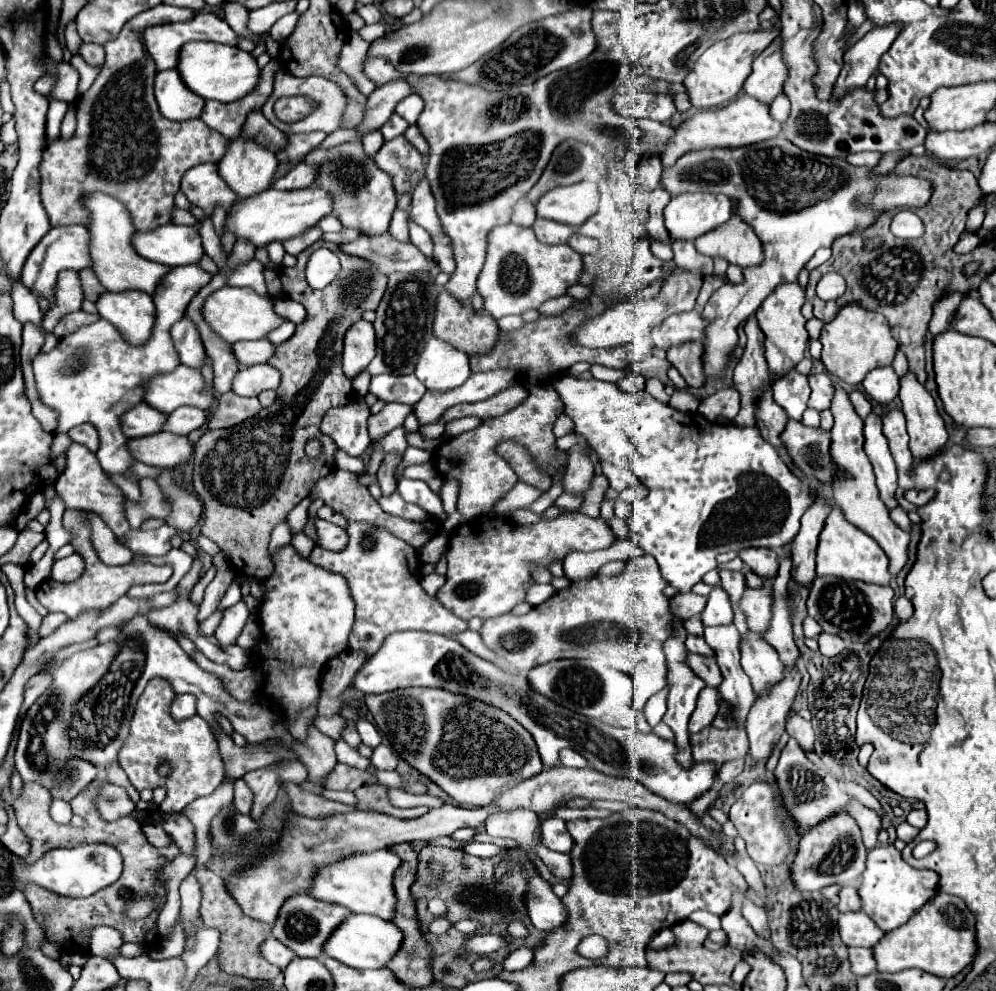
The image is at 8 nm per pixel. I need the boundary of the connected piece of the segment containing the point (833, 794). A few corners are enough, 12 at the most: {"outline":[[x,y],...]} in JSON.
{"outline":[[794,738],[774,770],[784,808],[800,836],[844,812],[866,850],[880,816],[814,770]]}

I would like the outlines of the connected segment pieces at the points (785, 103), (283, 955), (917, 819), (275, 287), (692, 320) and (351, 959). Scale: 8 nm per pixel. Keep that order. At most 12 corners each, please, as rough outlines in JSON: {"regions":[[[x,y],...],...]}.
{"regions":[[[781,92],[770,105],[770,114],[782,123],[790,115],[790,101]],[[276,938],[260,944],[260,954],[282,970],[296,956]],[[912,810],[906,814],[906,822],[916,828],[926,826],[926,812]],[[266,270],[266,286],[270,296],[282,294],[278,272]],[[696,312],[670,314],[650,330],[662,350],[704,340],[706,322]],[[352,914],[322,954],[352,968],[382,968],[402,932],[392,922]]]}

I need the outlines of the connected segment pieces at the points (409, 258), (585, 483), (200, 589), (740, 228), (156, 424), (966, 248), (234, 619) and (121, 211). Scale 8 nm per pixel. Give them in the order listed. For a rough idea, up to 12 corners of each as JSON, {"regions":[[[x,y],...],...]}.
{"regions":[[[362,234],[340,248],[372,262],[384,276],[428,270],[414,244],[390,234]],[[584,448],[568,450],[570,464],[562,478],[564,492],[584,496],[594,468]],[[210,568],[194,586],[190,594],[193,603],[200,605],[204,590],[212,581]],[[740,218],[696,238],[700,254],[742,268],[762,260],[760,240]],[[146,402],[120,418],[128,438],[156,434],[166,414]],[[962,234],[958,254],[968,254],[980,246],[980,238],[976,234]],[[242,600],[222,612],[214,632],[220,646],[234,646],[250,610]],[[92,192],[90,258],[110,292],[152,294],[170,270],[140,258],[116,198]]]}

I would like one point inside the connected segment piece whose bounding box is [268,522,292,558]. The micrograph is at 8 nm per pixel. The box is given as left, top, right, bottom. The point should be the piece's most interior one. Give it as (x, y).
(281, 537)

